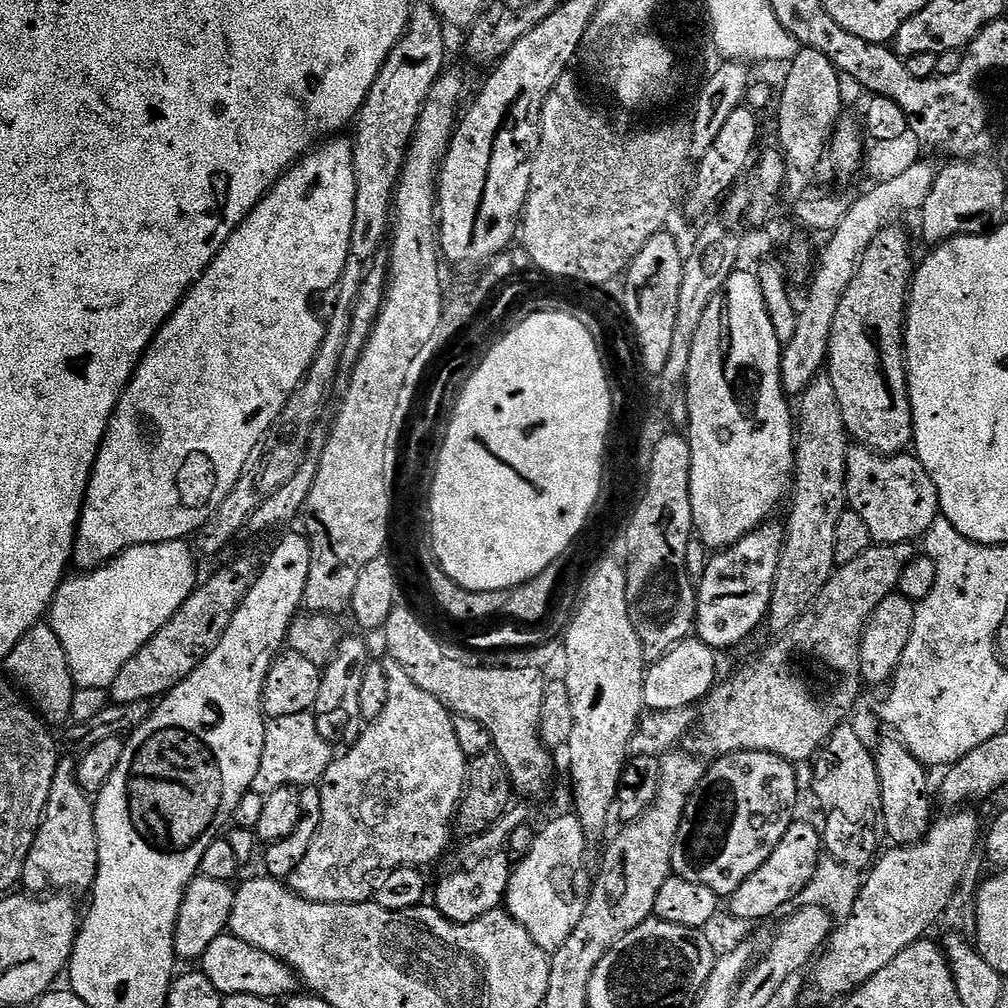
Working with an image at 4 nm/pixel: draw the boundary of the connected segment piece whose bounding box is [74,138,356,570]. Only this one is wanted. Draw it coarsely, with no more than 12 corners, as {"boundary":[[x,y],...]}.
{"boundary":[[351,139],[292,165],[152,339],[75,567],[199,533],[307,376]]}

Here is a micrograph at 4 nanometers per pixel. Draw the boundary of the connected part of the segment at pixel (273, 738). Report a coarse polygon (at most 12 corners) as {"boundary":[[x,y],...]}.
{"boundary":[[312,712],[268,720],[252,792],[319,785],[333,745]]}

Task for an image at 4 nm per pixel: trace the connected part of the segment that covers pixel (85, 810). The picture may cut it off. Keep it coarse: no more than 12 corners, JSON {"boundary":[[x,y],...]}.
{"boundary":[[61,759],[24,863],[32,894],[96,882],[96,809]]}

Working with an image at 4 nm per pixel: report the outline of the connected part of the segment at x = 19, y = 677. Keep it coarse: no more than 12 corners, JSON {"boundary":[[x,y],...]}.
{"boundary":[[51,626],[2,661],[45,725],[69,723],[74,685]]}

